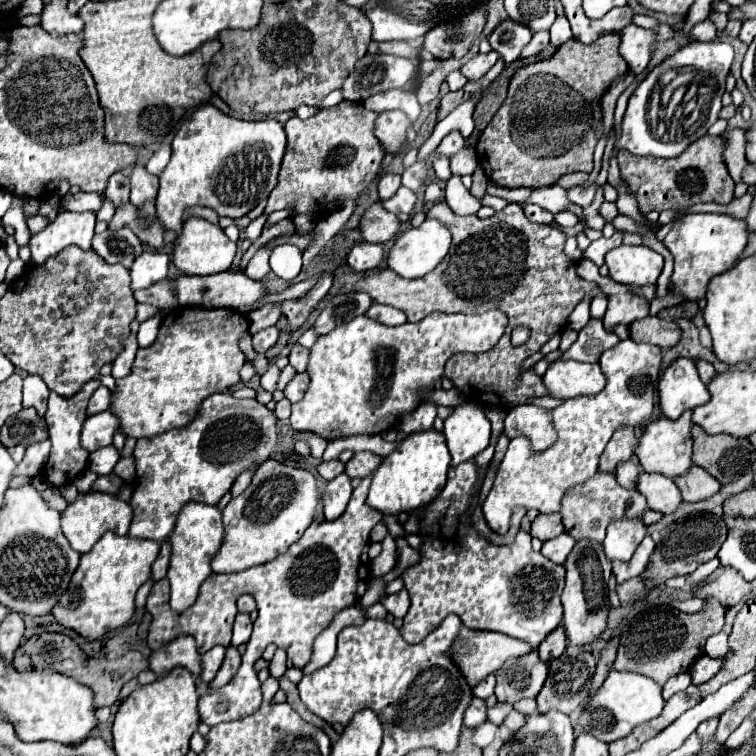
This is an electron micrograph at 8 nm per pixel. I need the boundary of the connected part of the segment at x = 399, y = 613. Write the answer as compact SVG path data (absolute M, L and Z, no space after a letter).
M401 589L399 593L385 597L381 603L393 617L405 617L405 613L409 609L409 595L405 589Z

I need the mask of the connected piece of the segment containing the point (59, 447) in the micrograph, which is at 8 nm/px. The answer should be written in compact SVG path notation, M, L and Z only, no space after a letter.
M89 381L85 383L85 387L73 395L73 397L61 397L57 393L51 391L49 395L49 409L47 409L47 415L45 415L45 421L47 421L47 427L49 427L49 439L51 439L51 455L49 455L49 461L43 469L45 473L45 479L49 485L53 487L61 487L61 485L67 485L67 483L73 483L85 469L87 469L87 459L89 459L89 453L81 447L79 443L79 437L81 437L81 427L87 419L85 415L85 407L87 407L87 401L89 397L93 395L93 391L99 387L99 381Z

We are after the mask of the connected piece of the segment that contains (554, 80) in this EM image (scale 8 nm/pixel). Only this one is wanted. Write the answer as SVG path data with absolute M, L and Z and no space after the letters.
M601 35L595 43L583 45L577 39L563 43L551 59L543 59L521 67L513 79L501 109L495 113L493 121L481 133L475 145L479 167L485 171L489 181L501 187L551 187L559 177L575 171L593 171L593 149L603 133L601 123L601 97L611 87L613 79L623 75L629 67L619 55L619 35Z

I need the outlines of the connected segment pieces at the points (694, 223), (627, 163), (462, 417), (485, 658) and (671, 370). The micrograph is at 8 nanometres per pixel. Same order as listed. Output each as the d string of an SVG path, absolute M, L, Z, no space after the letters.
M691 213L675 221L673 229L667 233L663 245L671 251L675 259L675 269L671 281L675 283L675 293L683 293L689 301L705 297L705 287L711 277L731 269L747 245L747 225L743 219L733 219L729 215L711 213Z
M705 135L697 139L681 157L661 159L661 157L637 157L627 151L617 153L621 179L627 189L637 197L639 213L645 217L649 211L681 209L695 203L731 203L733 199L733 179L723 161L723 139Z
M465 401L445 419L443 435L451 453L451 465L455 467L467 459L473 459L489 445L491 423L479 405Z
M461 627L461 633L457 635L457 641L453 643L453 649L449 649L449 657L453 657L453 663L461 667L465 673L465 679L471 687L475 687L481 679L485 679L489 673L495 673L507 659L517 659L525 653L529 653L533 647L529 643L523 643L519 639L507 637L503 633L495 631L475 631L469 627Z
M677 357L659 379L659 407L665 417L677 419L683 411L695 409L709 401L707 385L699 379L695 361Z

